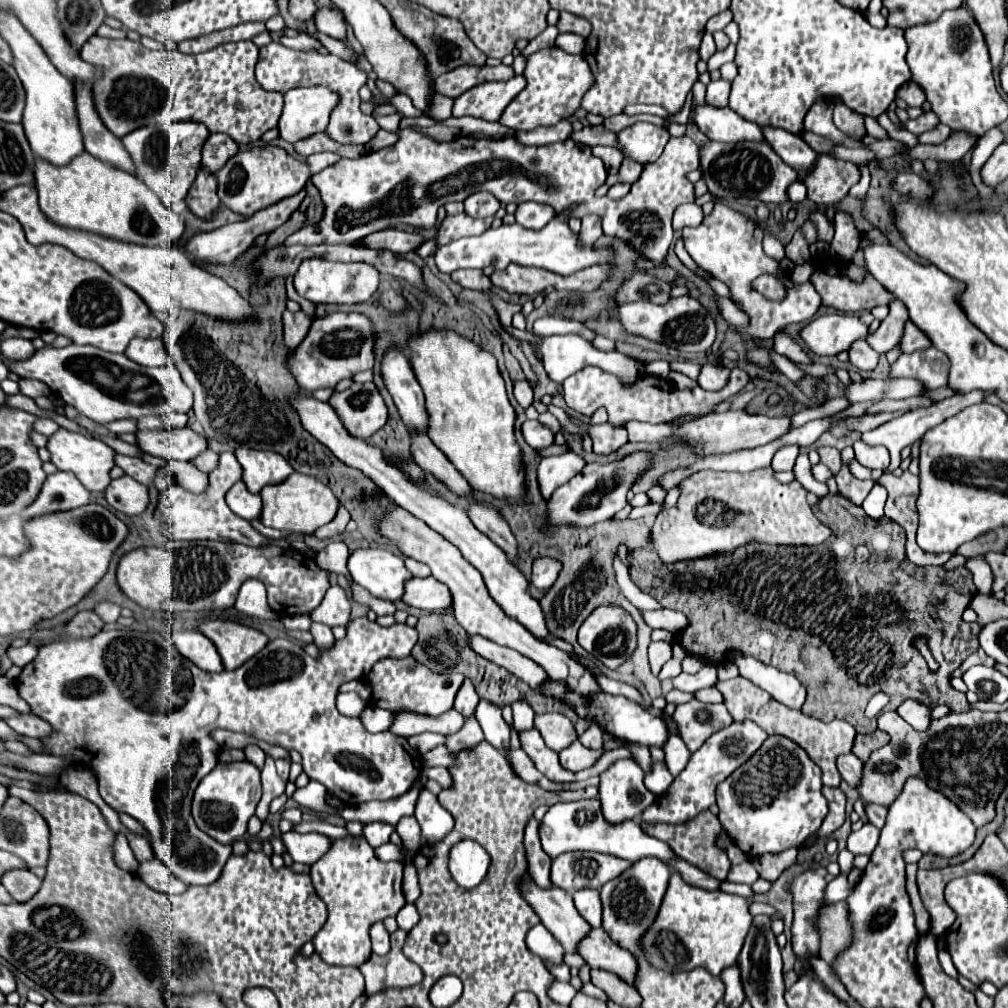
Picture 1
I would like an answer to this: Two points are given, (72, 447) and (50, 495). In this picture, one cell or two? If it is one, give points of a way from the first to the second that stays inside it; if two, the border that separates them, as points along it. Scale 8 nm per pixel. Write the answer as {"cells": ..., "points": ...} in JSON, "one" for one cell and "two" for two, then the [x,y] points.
{"cells":"two","points":[[60,471],[73,473],[76,479],[93,494]]}

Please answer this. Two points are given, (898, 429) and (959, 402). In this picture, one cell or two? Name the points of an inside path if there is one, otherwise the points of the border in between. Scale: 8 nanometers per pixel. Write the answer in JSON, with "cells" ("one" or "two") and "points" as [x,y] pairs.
{"cells":"one","points":[[914,417]]}

